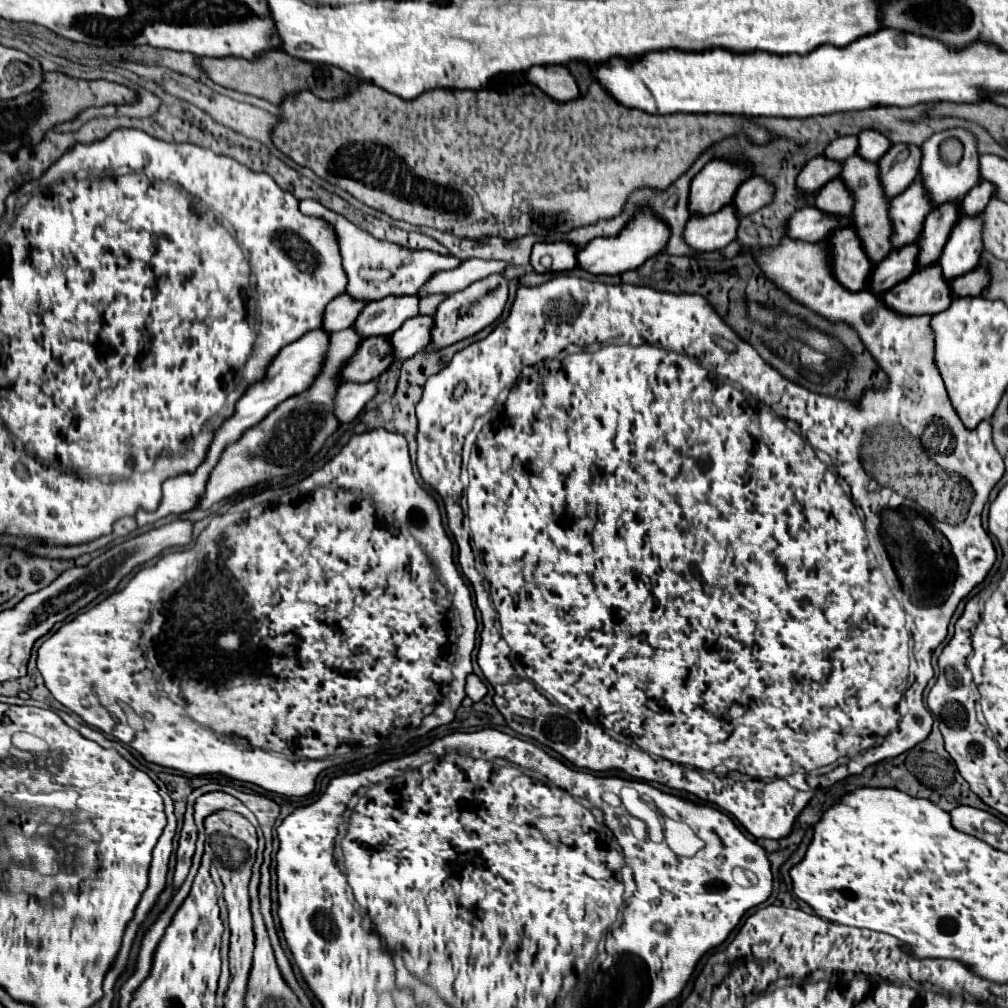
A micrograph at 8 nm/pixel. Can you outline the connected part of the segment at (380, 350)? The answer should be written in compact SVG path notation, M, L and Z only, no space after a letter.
M365 338L353 358L343 366L341 378L351 382L369 382L385 372L395 360L389 338Z

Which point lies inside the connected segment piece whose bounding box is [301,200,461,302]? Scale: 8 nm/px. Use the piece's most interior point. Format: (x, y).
(375, 268)

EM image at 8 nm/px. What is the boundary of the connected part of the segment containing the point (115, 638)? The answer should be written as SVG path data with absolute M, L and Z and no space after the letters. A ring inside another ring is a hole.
M383 428L355 434L333 460L303 482L285 490L253 493L232 505L226 513L197 521L187 546L167 548L159 557L162 558L153 568L142 568L123 590L113 592L97 606L75 616L75 620L65 622L37 650L37 668L53 698L79 714L89 726L135 748L147 762L195 776L225 774L235 780L257 784L275 794L305 796L313 790L315 778L323 768L352 761L346 761L345 756L345 761L340 761L340 755L335 756L351 750L351 744L375 746L381 740L409 730L415 730L415 736L423 736L439 724L449 724L449 720L453 720L453 712L465 698L465 678L473 672L471 650L475 646L478 622L469 588L453 562L453 546L443 530L439 506L413 478L407 440L401 434L393 434ZM205 662L221 662L221 666L215 664L213 670L207 670L211 664ZM223 678L229 678L229 686L223 684Z

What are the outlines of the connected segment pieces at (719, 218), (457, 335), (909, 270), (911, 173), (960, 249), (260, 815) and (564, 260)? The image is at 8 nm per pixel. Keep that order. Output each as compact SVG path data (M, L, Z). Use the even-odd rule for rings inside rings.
M729 202L725 208L717 210L717 214L691 216L685 226L685 242L697 252L719 250L737 238L737 226L739 214Z
M491 274L489 278L473 282L469 288L455 292L445 298L445 302L437 308L433 320L435 328L431 332L431 344L427 350L439 350L443 346L449 346L453 342L459 342L463 338L469 338L477 332L481 332L485 326L495 322L507 304L507 280L503 274Z
M909 244L909 246L903 246L901 250L893 250L883 262L875 266L869 282L871 292L883 294L885 290L893 288L897 282L903 282L905 278L909 278L909 274L913 274L917 268L917 254L919 254L917 244Z
M893 144L879 160L879 174L885 194L895 198L901 194L917 176L921 166L921 148L907 144Z
M981 214L977 218L959 218L953 226L953 232L939 256L939 266L947 280L953 280L961 274L971 272L981 258L983 244L981 244Z
M215 782L195 788L193 794L195 794L195 796L201 796L201 794L205 794L205 792L211 792L211 790L223 790L223 792L229 792L231 796L235 796L235 798L241 798L241 802L257 816L259 826L261 826L261 830L263 830L263 836L265 836L267 844L271 844L271 830L273 830L273 824L275 824L275 820L277 820L277 816L279 816L279 806L277 806L271 798L261 796L261 794L247 794L247 792L235 790L235 788L225 786L225 784L215 784Z
M537 242L537 246L533 246L531 264L537 272L571 270L577 268L577 250L573 242ZM545 256L549 256L549 262Z

